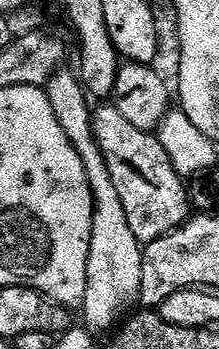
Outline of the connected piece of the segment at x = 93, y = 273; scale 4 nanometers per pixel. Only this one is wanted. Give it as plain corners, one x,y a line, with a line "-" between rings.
65,69
58,70
57,74
49,79
45,92
51,101
51,109
55,109
59,125
63,125
63,133
67,133
67,141
71,141
75,153
79,153
83,161
89,189
93,194
93,220
91,245
87,257
83,323
90,331
100,333
107,330
113,322
116,324
126,314
124,311
135,303
139,296
143,244
135,237
135,233
131,233
131,225
127,225
127,213
123,213
119,192
115,190
115,183
111,181
111,169
107,169
107,161
93,132
93,111
91,106
89,107
91,99
80,78
76,74
68,75

